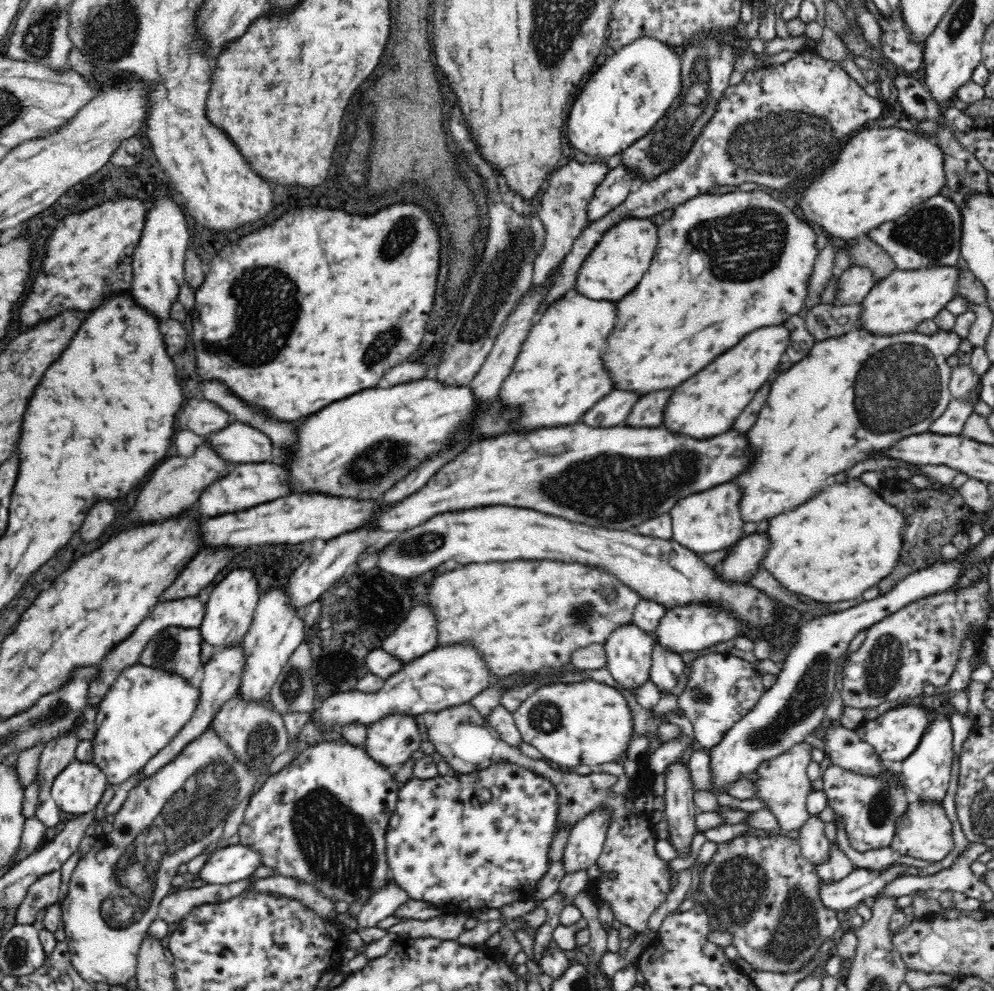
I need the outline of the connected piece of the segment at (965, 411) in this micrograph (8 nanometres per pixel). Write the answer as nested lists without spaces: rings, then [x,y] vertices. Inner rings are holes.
[[[952,399],[948,408],[929,426],[930,433],[942,436],[960,435],[974,407],[968,401]]]

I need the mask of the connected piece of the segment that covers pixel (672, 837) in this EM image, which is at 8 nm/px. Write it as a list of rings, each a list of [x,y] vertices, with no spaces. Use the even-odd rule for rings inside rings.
[[[681,761],[671,764],[666,770],[665,819],[668,822],[668,838],[676,857],[691,856],[692,839],[698,833],[696,817],[700,812],[694,803],[695,789],[690,771]]]

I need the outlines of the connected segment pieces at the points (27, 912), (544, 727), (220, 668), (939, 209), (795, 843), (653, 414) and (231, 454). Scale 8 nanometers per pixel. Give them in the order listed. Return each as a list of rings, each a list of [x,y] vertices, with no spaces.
[[[60,871],[41,876],[32,886],[29,886],[26,898],[18,907],[15,921],[33,925],[36,922],[36,914],[42,908],[56,902],[58,888],[60,888]]]
[[[588,680],[584,683],[541,686],[521,703],[520,708],[513,713],[513,720],[522,740],[536,747],[543,758],[548,758],[560,766],[575,768],[586,764],[594,768],[604,762],[619,759],[622,750],[626,750],[629,745],[633,731],[632,716],[625,696],[614,684]]]
[[[228,647],[226,650],[219,650],[214,652],[212,659],[208,664],[204,665],[204,680],[202,680],[200,691],[200,698],[198,698],[198,705],[196,711],[190,721],[186,722],[184,726],[178,731],[178,734],[166,744],[166,746],[155,754],[144,767],[143,776],[152,776],[158,772],[162,767],[172,762],[191,742],[194,742],[201,734],[204,734],[209,728],[210,722],[215,718],[215,715],[222,709],[235,694],[238,692],[241,677],[244,672],[245,655],[243,654],[243,647]]]
[[[940,195],[914,206],[906,216],[896,221],[882,224],[878,230],[872,230],[870,239],[878,243],[892,257],[896,268],[916,270],[924,267],[955,266],[960,260],[961,221],[960,210],[954,202]]]
[[[746,834],[734,837],[732,840],[719,844],[718,850],[713,855],[708,864],[705,864],[700,872],[701,892],[704,892],[712,913],[716,914],[716,932],[732,935],[730,945],[735,946],[738,956],[751,965],[754,971],[775,972],[788,974],[804,968],[808,962],[814,960],[813,956],[818,952],[822,944],[838,935],[838,932],[845,927],[837,917],[837,911],[824,906],[820,896],[821,878],[815,868],[809,866],[801,853],[799,839],[792,839],[785,835],[774,835],[772,837],[749,837]]]
[[[664,390],[664,392],[654,392],[654,394],[648,394],[648,396],[640,398],[636,402],[636,406],[632,408],[630,416],[626,418],[626,424],[636,426],[636,428],[662,424],[664,406],[666,406],[670,394],[672,394],[672,390]]]
[[[240,422],[212,434],[210,444],[230,462],[270,462],[274,454],[270,436]]]

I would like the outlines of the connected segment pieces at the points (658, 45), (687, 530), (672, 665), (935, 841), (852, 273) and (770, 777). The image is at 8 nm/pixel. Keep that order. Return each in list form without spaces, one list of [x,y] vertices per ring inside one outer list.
[[[642,37],[618,50],[612,58],[608,57],[602,68],[582,86],[578,98],[570,106],[566,134],[570,144],[586,155],[608,156],[620,155],[634,142],[646,136],[655,124],[666,114],[670,106],[679,98],[682,90],[681,55],[668,45],[648,37]]]
[[[733,482],[714,486],[706,492],[692,494],[688,498],[681,498],[668,512],[672,523],[671,540],[695,553],[703,554],[734,545],[742,534],[742,525],[744,524],[740,518],[739,500],[740,490]]]
[[[655,645],[654,652],[652,652],[649,680],[658,687],[662,696],[670,695],[676,688],[684,667],[681,656]]]
[[[911,800],[908,810],[903,814],[903,819],[897,824],[896,834],[891,848],[895,854],[912,856],[924,860],[929,864],[940,862],[954,848],[952,839],[952,823],[946,817],[943,807],[919,804]]]
[[[852,265],[838,276],[838,286],[834,290],[835,302],[833,305],[860,305],[870,292],[870,288],[876,283],[868,269]]]
[[[798,743],[788,748],[782,754],[760,762],[760,766],[754,770],[758,778],[753,783],[754,797],[752,800],[760,800],[764,809],[774,814],[778,825],[784,831],[800,830],[811,815],[806,811],[806,800],[811,794],[811,781],[807,775],[810,764],[810,751],[813,747],[807,743]]]

